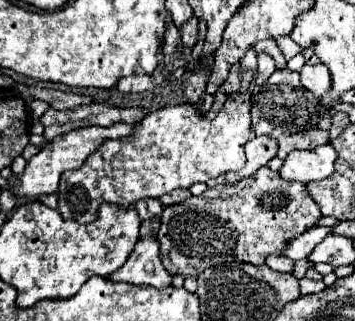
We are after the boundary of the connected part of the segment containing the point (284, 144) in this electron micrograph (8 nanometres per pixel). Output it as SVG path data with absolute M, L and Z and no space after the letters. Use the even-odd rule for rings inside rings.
M311 128L305 132L297 132L297 134L287 134L283 138L279 138L279 158L285 158L291 150L313 150L321 144L329 142L329 132L327 130L319 130L319 128Z

